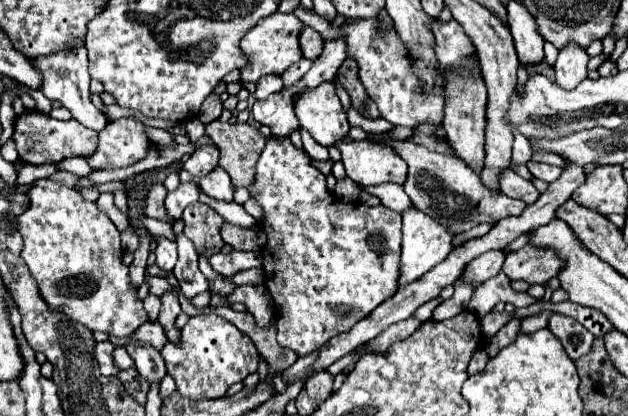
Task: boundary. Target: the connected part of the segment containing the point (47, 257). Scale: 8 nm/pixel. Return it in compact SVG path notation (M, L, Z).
M50 179L35 181L28 191L28 198L28 209L18 217L18 231L24 239L24 249L20 255L36 279L46 305L50 309L64 311L72 321L82 323L90 331L104 331L114 337L128 337L144 321L148 321L142 301L136 297L136 289L130 287L128 267L122 263L124 251L120 245L120 231L110 217L102 213L96 203L82 199L76 189Z

